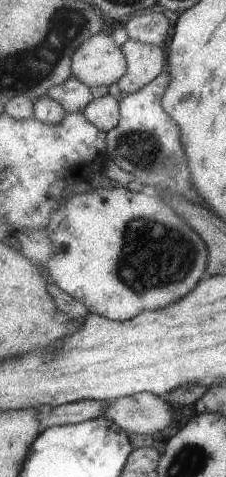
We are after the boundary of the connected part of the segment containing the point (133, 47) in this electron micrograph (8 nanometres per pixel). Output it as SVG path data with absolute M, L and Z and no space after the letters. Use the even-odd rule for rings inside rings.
M128 39L122 46L128 62L127 74L118 83L128 94L140 91L152 83L166 67L166 53L159 45Z

